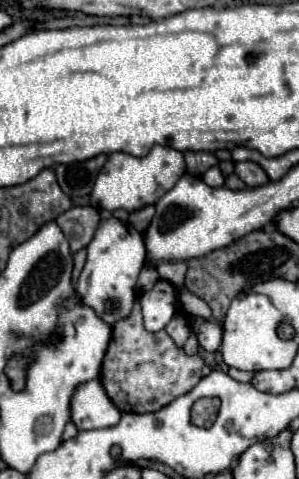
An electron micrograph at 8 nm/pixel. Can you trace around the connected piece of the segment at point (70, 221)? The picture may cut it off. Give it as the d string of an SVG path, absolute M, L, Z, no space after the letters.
M85 205L85 207L71 207L69 211L61 213L55 221L65 233L71 253L77 253L79 249L87 247L87 243L93 239L93 233L99 225L99 211Z

